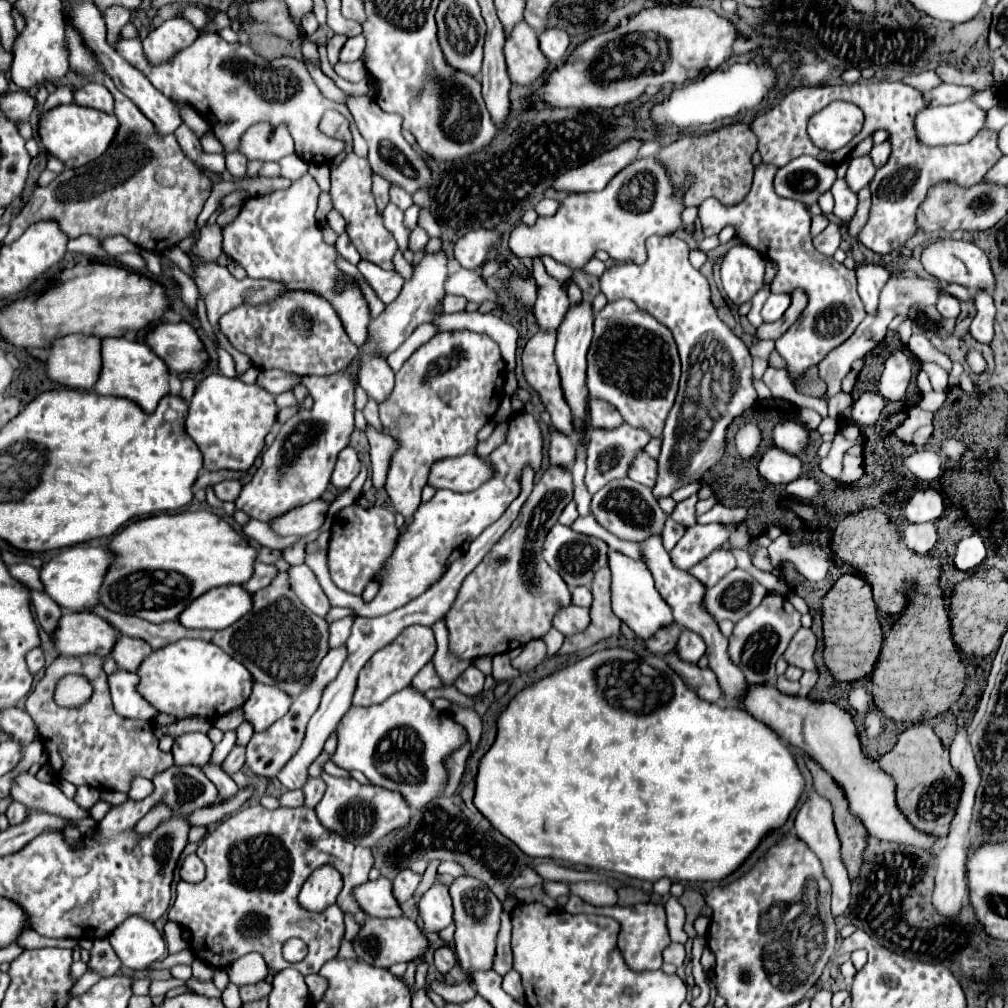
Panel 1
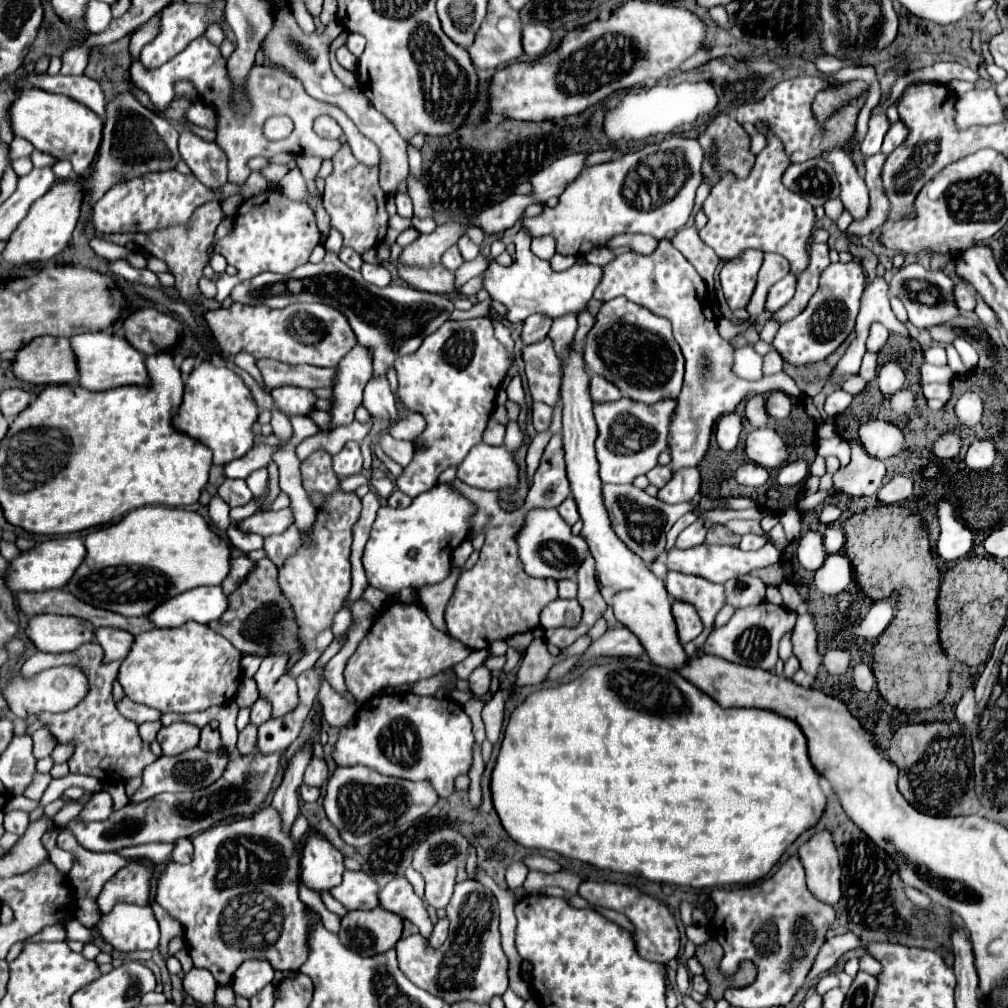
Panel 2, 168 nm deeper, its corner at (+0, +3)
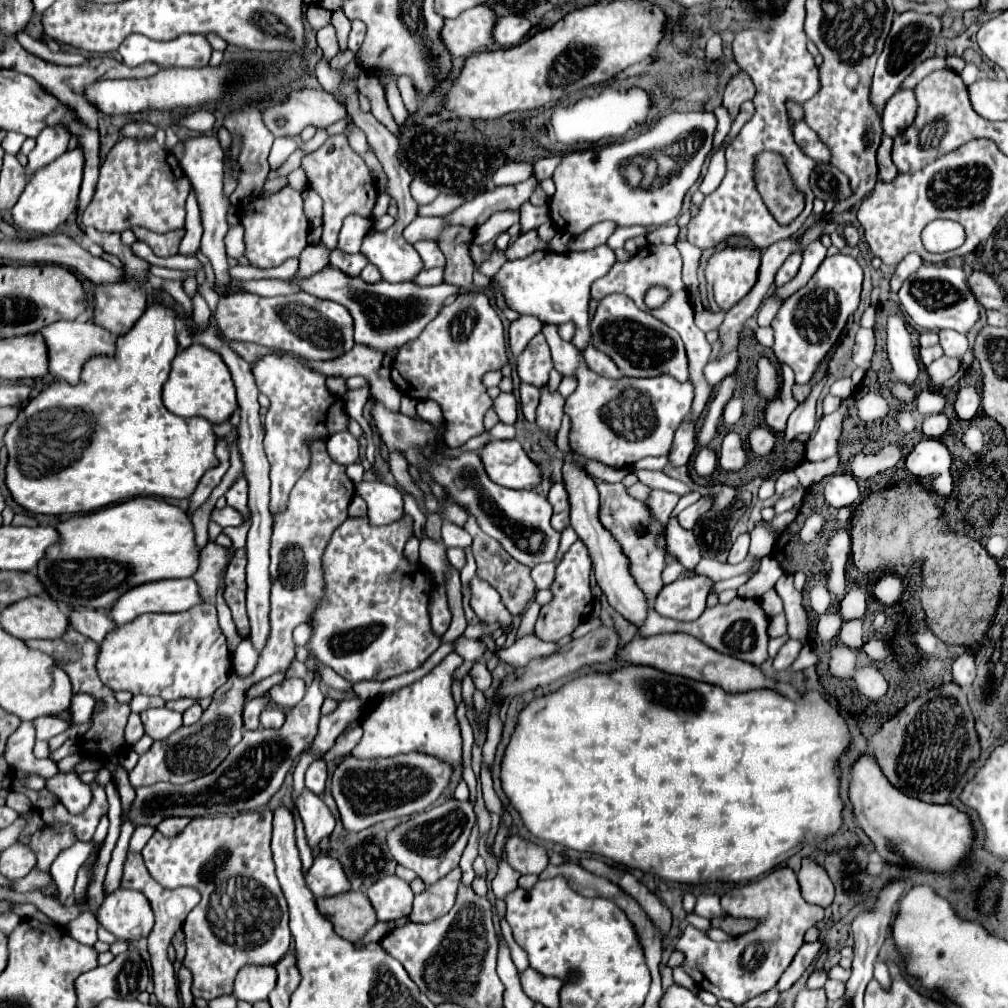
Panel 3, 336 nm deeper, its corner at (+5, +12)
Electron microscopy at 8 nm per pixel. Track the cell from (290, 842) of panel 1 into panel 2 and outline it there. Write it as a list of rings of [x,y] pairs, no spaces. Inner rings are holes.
[[[272,807],[256,811],[252,817],[240,817],[230,825],[214,825],[192,839],[194,855],[188,865],[166,863],[160,875],[156,875],[154,899],[176,917],[186,931],[188,953],[194,967],[208,969],[218,987],[232,981],[236,969],[248,959],[270,961],[274,971],[298,971],[306,961],[308,943],[306,933],[310,929],[306,905],[304,921],[300,921],[300,897],[298,897],[298,853],[292,837],[280,833],[280,815]]]

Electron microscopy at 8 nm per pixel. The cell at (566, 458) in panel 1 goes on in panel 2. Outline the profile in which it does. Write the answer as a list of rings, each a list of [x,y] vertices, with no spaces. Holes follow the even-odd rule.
[[[534,403],[532,405],[532,425],[536,431],[544,431],[550,427],[552,421],[552,407],[544,403]]]

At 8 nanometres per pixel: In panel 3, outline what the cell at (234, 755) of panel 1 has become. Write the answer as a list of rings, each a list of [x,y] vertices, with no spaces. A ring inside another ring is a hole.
[[[261,696],[261,698],[255,698],[251,702],[245,704],[245,710],[243,710],[243,728],[245,730],[255,730],[259,728],[259,714],[263,712],[265,708],[265,700],[267,696]]]

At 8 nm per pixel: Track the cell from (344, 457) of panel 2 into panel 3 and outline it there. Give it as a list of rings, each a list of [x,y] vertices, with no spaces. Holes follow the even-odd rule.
[[[343,430],[343,432],[337,432],[335,436],[327,438],[327,452],[335,462],[349,466],[349,464],[357,462],[359,442],[351,432]]]

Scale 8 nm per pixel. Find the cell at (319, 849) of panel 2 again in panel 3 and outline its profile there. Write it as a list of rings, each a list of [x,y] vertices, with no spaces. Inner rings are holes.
[[[303,790],[303,794],[297,798],[297,808],[301,814],[301,820],[305,824],[305,834],[307,834],[307,844],[313,852],[313,858],[321,856],[321,840],[325,836],[331,836],[335,828],[335,818],[325,806],[325,802],[313,794],[311,790]]]

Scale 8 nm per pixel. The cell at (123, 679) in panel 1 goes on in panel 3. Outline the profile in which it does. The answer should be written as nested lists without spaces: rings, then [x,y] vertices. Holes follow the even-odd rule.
[[[133,696],[133,700],[129,702],[129,706],[131,706],[133,712],[143,712],[143,710],[147,710],[147,708],[165,706],[165,700],[155,698],[155,696]]]

